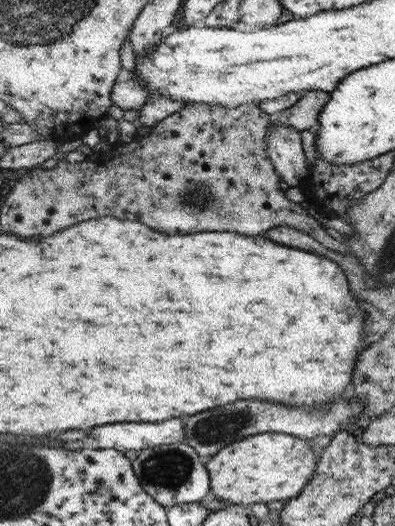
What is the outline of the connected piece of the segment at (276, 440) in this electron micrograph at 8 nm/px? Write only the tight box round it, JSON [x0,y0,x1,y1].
[206,433,316,505]

